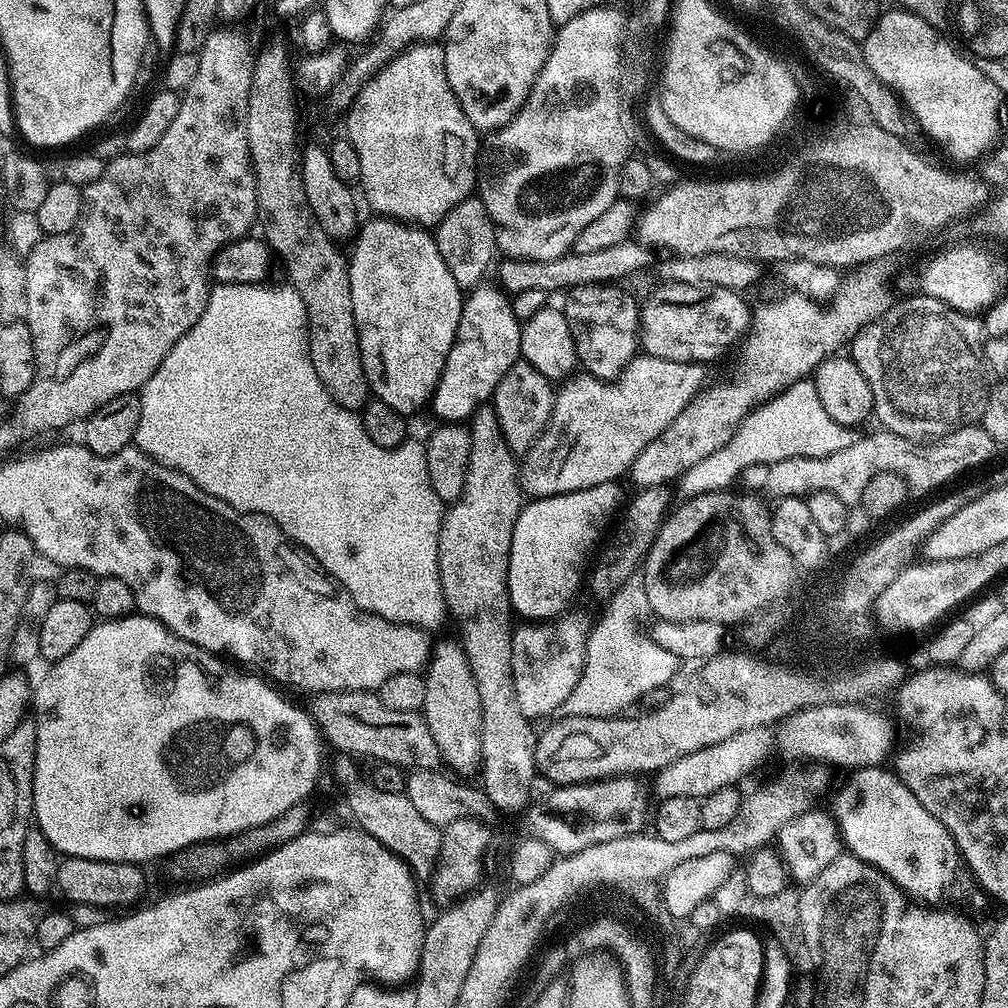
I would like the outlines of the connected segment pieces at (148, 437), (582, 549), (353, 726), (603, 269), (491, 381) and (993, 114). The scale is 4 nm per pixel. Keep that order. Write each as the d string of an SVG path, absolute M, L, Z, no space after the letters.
M255 282L253 284L216 284L215 287L209 291L206 310L202 310L198 322L194 322L194 326L190 331L172 347L166 354L166 358L162 358L158 370L154 370L154 374L147 380L142 391L139 393L140 401L142 402L142 418L138 422L138 430L136 431L136 439L134 441L135 447L139 448L141 452L145 452L147 456L151 456L152 459L157 460L162 466L172 468L175 472L180 472L186 478L190 478L190 482L197 484L206 494L210 494L214 498L218 498L222 502L234 506L236 512L261 512L263 516L270 518L293 544L299 546L307 555L311 556L313 561L315 561L323 571L327 572L344 591L350 594L350 598L363 612L373 612L375 616L381 616L395 624L409 624L415 628L433 630L432 628L438 627L439 624L443 622L444 616L446 620L442 582L440 581L440 571L438 570L438 534L440 533L440 528L444 525L446 508L438 498L438 494L434 494L434 486L430 486L430 474L426 470L426 450L424 449L424 444L421 443L421 441L416 441L415 438L405 440L404 443L399 444L397 448L383 448L374 442L370 442L370 438L364 429L363 419L361 419L357 413L347 412L345 408L338 407L337 404L332 401L331 394L322 386L322 382L310 362L310 358L308 357L308 315L306 314L306 306L302 302L302 298L293 290L292 285L287 282L281 282L281 284L268 283L269 282Z
M602 482L586 490L532 498L521 507L508 555L508 603L513 613L528 612L527 619L532 622L547 622L567 613L564 611L568 603L575 598L580 586L582 588L580 567L588 556L588 547L595 542L608 512L615 510L620 486L616 482Z
M322 692L316 709L310 715L329 745L352 756L369 756L372 760L385 760L403 770L414 768L439 769L442 764L438 742L430 735L420 712L386 710L379 695L371 692Z
M628 240L618 246L606 246L594 254L565 254L553 260L514 260L504 258L495 265L502 279L508 280L507 291L515 294L524 290L542 290L547 294L564 292L567 288L584 288L587 284L606 284L640 272L647 266L651 253L643 245Z
M477 286L467 293L456 341L446 354L442 374L432 394L430 409L440 422L464 422L491 401L498 382L521 359L521 321L512 312L509 297L496 288Z
M895 10L885 11L876 21L874 30L862 41L864 57L878 74L878 78L904 101L908 111L919 121L926 136L937 140L946 151L958 160L979 159L997 143L996 135L1000 132L1000 100L1002 94L978 66L974 66L964 57L964 53L948 39L931 28L922 18L912 12Z

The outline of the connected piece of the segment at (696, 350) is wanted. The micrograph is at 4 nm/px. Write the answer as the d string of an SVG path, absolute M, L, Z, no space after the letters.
M693 284L663 285L640 308L640 342L643 351L654 358L666 358L670 362L690 362L704 364L708 360L716 360L727 348L732 348L743 341L751 323L753 309L748 308L743 295L730 289L699 288Z

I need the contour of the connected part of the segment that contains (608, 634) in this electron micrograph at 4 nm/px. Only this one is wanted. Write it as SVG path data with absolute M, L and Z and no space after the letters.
M636 571L627 578L605 603L605 610L585 639L583 670L574 690L562 705L555 708L553 719L580 717L584 712L616 712L642 696L666 685L674 676L679 659L656 644L647 635L640 636L636 620L649 613L649 599L643 573Z

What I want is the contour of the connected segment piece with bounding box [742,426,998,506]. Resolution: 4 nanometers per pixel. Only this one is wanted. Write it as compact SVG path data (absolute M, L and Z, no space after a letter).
M982 426L959 428L927 442L907 440L893 432L875 431L861 440L853 439L845 449L838 450L837 453L818 458L790 458L748 469L743 474L743 483L748 483L752 488L761 488L762 491L776 496L775 498L804 498L810 492L829 492L842 498L846 505L859 505L862 490L866 490L866 482L870 482L874 474L889 472L901 476L912 494L932 492L939 484L954 479L959 472L986 463L991 458L992 451L997 451L998 448L996 441Z

